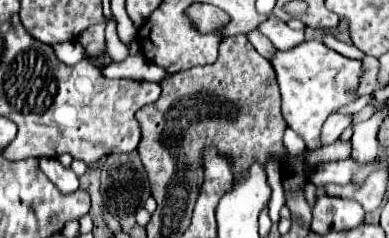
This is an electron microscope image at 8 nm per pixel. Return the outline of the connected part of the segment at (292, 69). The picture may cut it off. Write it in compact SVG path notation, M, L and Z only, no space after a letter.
M311 39L303 41L301 45L289 49L289 51L275 51L269 59L279 81L281 89L281 113L287 125L299 133L309 149L315 149L319 145L319 133L325 119L331 115L331 111L351 103L355 95L351 93L353 87L357 87L359 77L363 73L361 61L347 59L333 49L325 47L321 41Z

